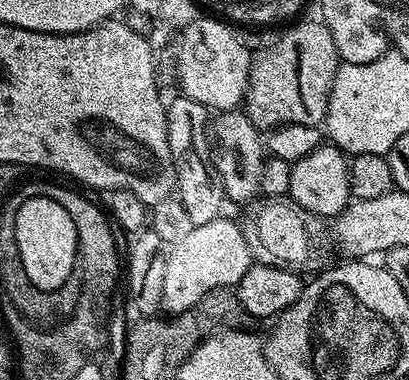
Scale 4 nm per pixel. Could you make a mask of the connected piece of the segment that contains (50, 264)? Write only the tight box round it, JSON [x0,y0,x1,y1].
[18,198,79,290]

